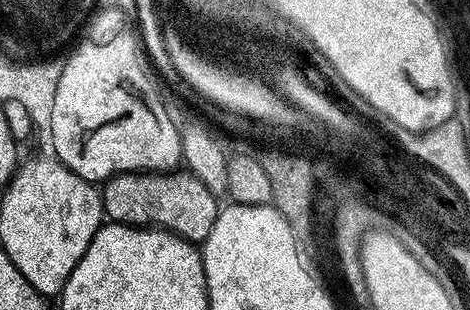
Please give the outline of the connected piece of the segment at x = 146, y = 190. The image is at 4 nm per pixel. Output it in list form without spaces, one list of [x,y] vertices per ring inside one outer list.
[[[190,171],[165,173],[119,173],[101,187],[104,216],[114,224],[162,228],[192,243],[201,243],[213,229],[221,208],[218,198]]]

